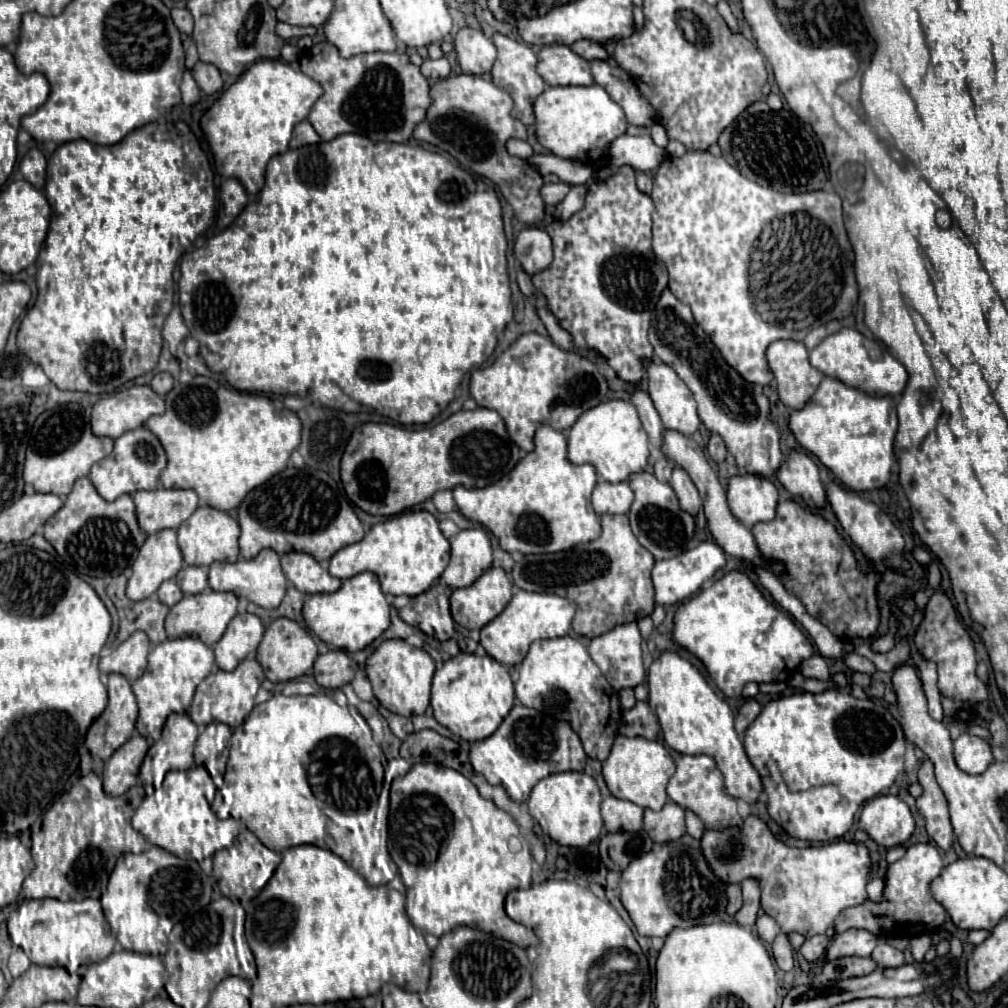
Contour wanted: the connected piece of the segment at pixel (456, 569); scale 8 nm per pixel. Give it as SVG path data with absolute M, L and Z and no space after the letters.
M468 528L450 538L452 556L442 574L450 588L466 588L492 566L492 544L484 528Z

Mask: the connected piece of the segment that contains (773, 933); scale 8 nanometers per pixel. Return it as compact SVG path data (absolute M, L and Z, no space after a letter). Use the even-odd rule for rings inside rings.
M760 914L760 916L758 916L758 920L756 920L756 930L758 930L760 938L762 938L764 942L768 942L768 944L780 934L780 926L776 924L776 920L770 918L770 916L766 916L766 914Z

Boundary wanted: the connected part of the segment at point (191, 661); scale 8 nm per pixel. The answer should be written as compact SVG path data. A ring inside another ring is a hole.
M198 638L166 640L154 646L148 654L148 666L146 666L144 676L140 676L132 684L132 690L140 708L136 730L144 738L156 742L162 734L168 714L188 710L194 698L196 686L212 672L212 666L214 666L214 652L210 646L206 646Z

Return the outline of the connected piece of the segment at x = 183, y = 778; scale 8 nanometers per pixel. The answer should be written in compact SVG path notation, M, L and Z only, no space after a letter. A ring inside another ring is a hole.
M166 772L158 776L154 780L154 794L146 796L132 816L132 826L152 844L178 858L193 858L198 862L212 858L214 852L222 848L216 836L216 822L218 818L204 796L204 788L192 784L186 772Z

